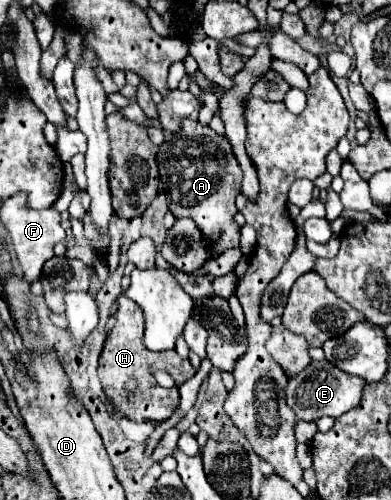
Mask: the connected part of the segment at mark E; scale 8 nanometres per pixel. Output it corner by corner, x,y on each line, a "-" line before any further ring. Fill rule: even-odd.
328,360
312,362
306,370
296,374
296,378
288,380
286,400
294,408
298,420
308,420
310,422
310,420
318,420
322,416
338,418
344,412
358,406
358,402
362,400
364,386
366,386
366,382
362,382
362,378
346,374
344,370
338,370
338,366
330,364

